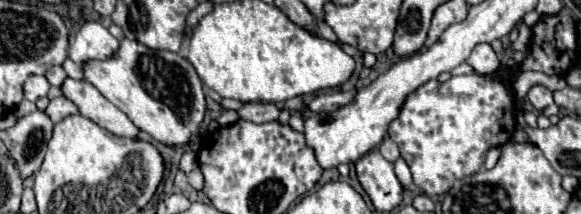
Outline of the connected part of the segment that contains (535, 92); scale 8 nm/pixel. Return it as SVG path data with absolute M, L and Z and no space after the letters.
M537 84L537 86L533 86L533 88L527 92L527 100L529 100L537 110L543 110L545 106L553 104L553 94L551 94L549 88Z

